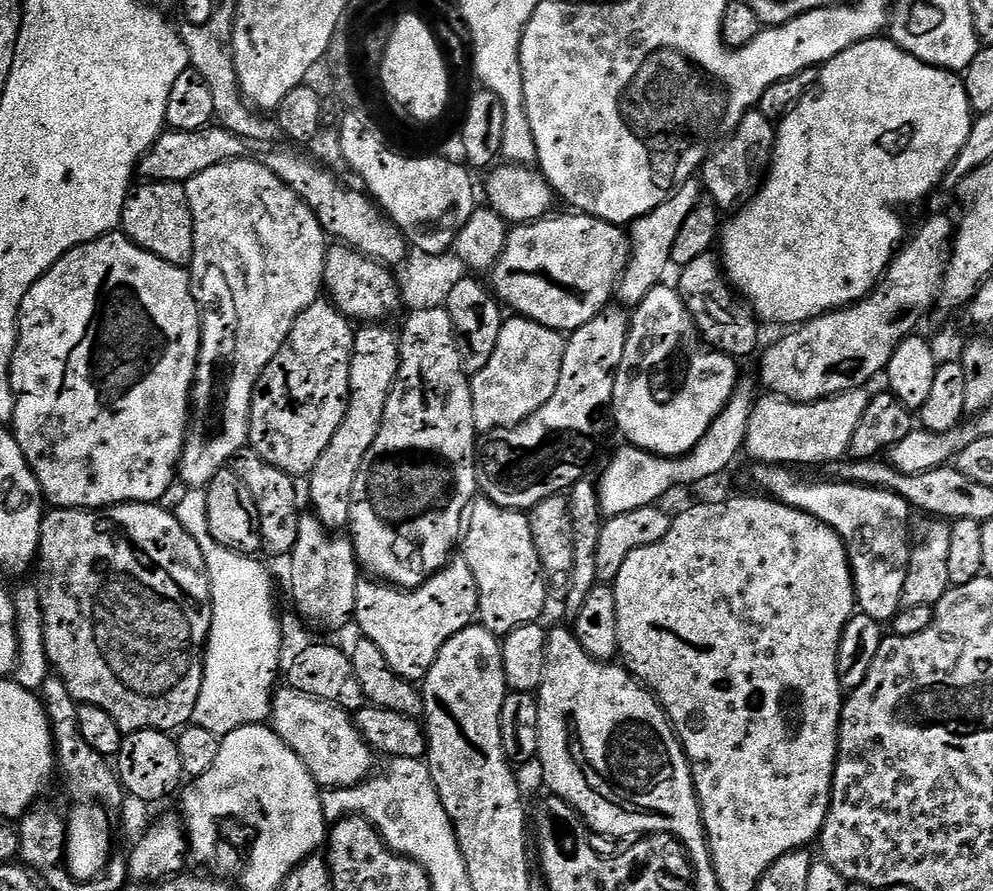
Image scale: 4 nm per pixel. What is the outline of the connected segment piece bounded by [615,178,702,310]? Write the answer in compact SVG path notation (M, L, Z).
M693 178L676 189L666 202L662 202L657 208L650 210L650 214L632 221L628 265L622 274L620 283L616 285L615 299L621 305L634 310L642 302L642 298L646 298L646 294L650 294L650 290L654 290L662 283L665 279L664 271L672 264L674 238L678 238L678 230L682 230L682 222L686 222L686 218L690 218L694 206L701 199L701 181Z

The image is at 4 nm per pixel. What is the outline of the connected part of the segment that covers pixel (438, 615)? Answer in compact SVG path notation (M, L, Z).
M463 558L453 559L447 566L431 576L422 586L411 590L397 588L387 582L375 578L362 578L358 582L358 591L354 593L355 627L360 627L359 635L365 640L374 642L378 650L386 658L390 670L398 674L403 680L413 682L423 681L424 676L434 666L434 658L463 628L469 627L477 619L480 607L478 606L478 582L474 582L474 573Z

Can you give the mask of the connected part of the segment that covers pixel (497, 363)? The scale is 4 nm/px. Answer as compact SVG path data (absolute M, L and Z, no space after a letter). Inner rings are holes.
M518 315L505 319L490 362L470 380L477 433L491 434L498 428L512 428L550 402L554 390L558 390L565 343L561 333L538 322Z

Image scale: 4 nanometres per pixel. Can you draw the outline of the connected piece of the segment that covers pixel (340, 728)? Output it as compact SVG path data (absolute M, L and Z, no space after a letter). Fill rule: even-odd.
M281 687L272 697L270 727L272 731L280 735L282 742L286 742L290 746L290 750L294 750L294 754L298 754L298 758L302 758L306 770L310 770L310 774L321 789L349 788L355 784L361 784L373 775L372 759L374 759L374 753L356 728L355 719L350 715L348 709L340 708L329 700L319 700L293 688Z

